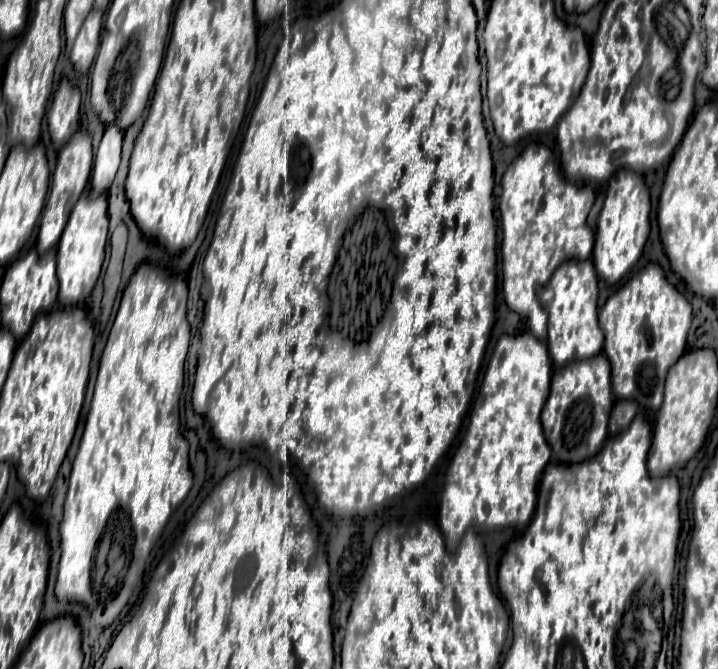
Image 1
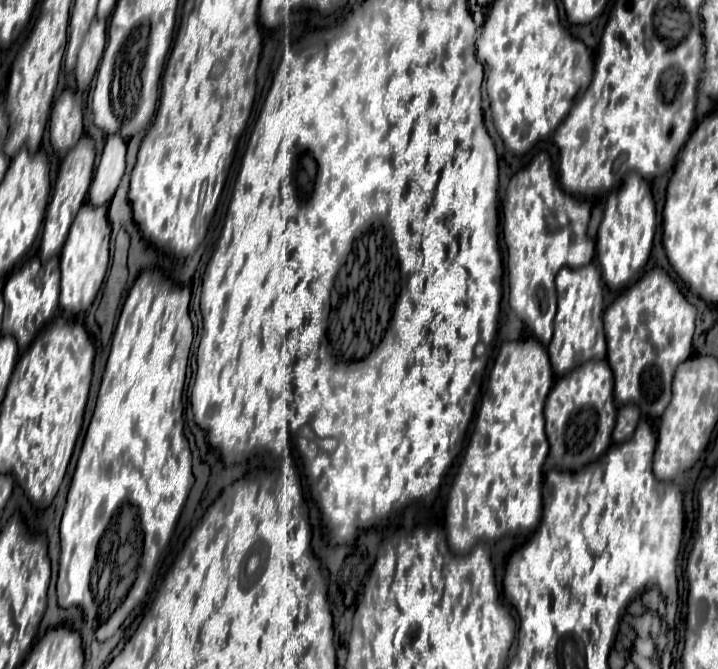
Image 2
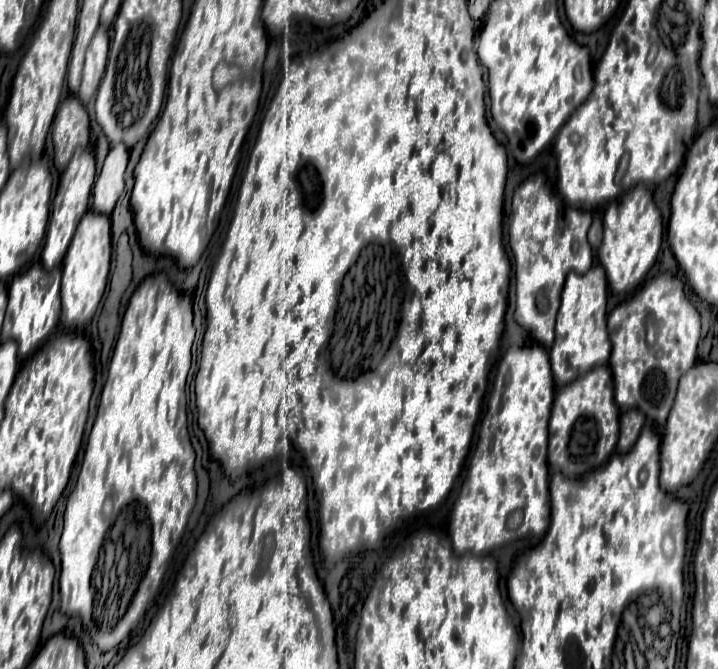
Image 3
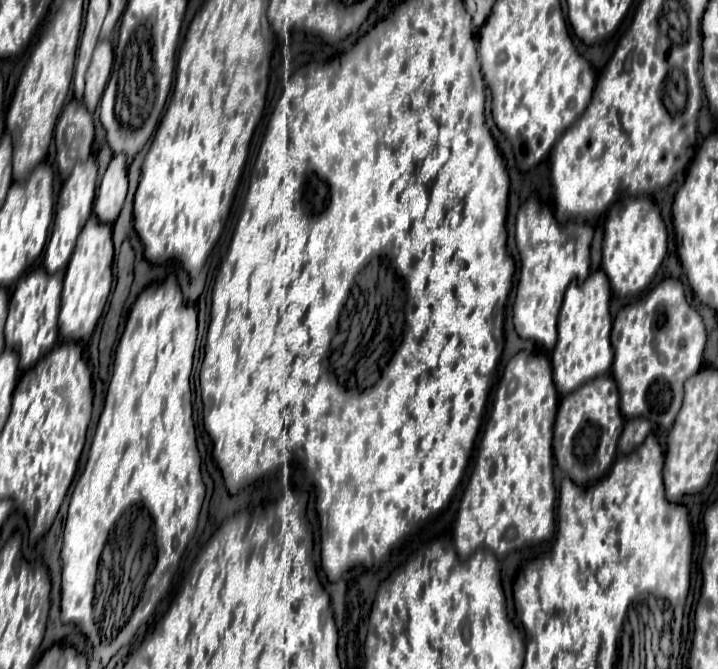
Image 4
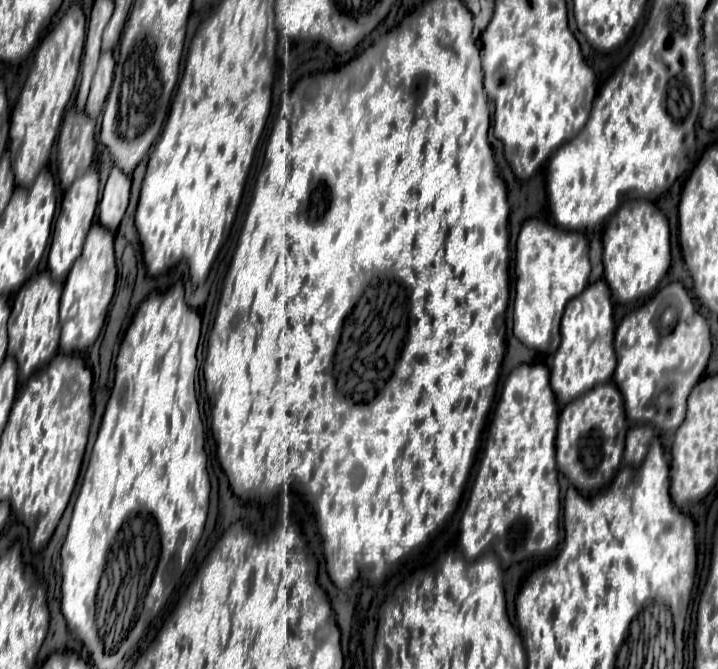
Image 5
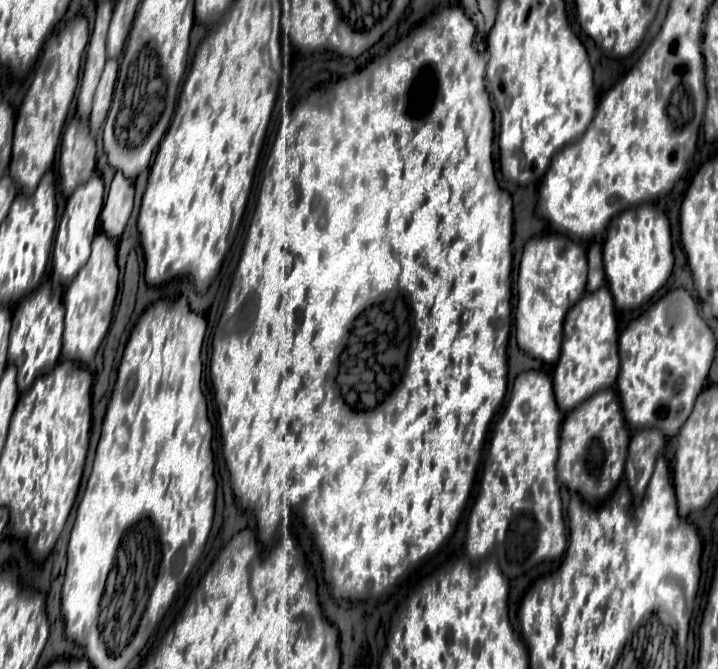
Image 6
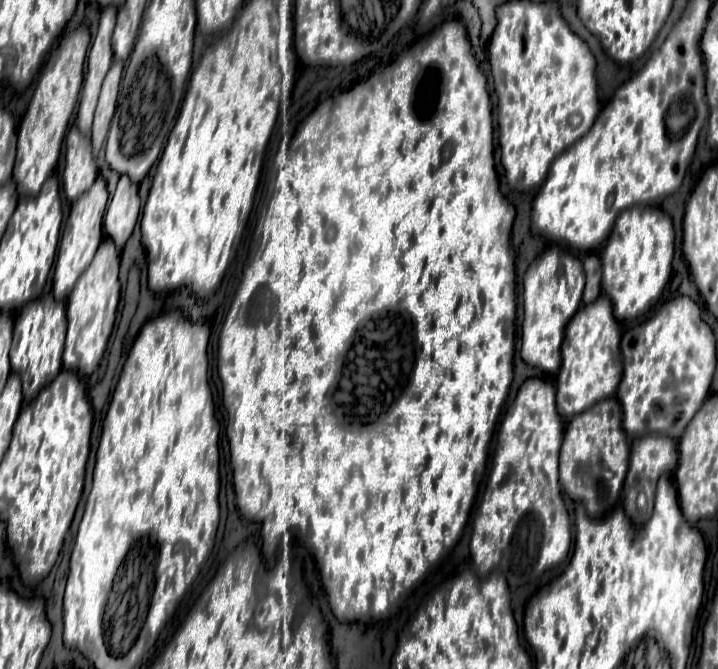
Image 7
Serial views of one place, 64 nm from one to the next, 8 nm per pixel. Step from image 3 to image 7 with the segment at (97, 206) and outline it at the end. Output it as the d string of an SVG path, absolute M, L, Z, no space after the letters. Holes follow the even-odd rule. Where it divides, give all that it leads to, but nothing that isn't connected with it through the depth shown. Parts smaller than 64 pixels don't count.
M120 176L116 192L104 214L104 232L116 244L118 250L124 248L128 236L132 234L132 228L138 220L138 212L138 186L132 184L128 176Z

